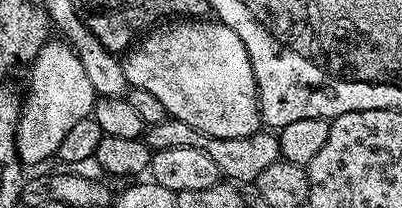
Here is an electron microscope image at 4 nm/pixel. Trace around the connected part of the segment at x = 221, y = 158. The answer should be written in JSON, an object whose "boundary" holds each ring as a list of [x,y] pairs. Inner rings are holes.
{"boundary":[[[167,117],[151,126],[145,132],[144,138],[150,146],[151,152],[160,149],[200,149],[200,153],[208,153],[208,157],[212,157],[212,161],[216,161],[219,172],[235,185],[257,184],[260,173],[264,173],[264,169],[268,169],[268,165],[277,163],[280,159],[278,136],[270,129],[256,130],[248,137],[217,139],[212,137],[209,131],[201,131],[184,121]]]}

